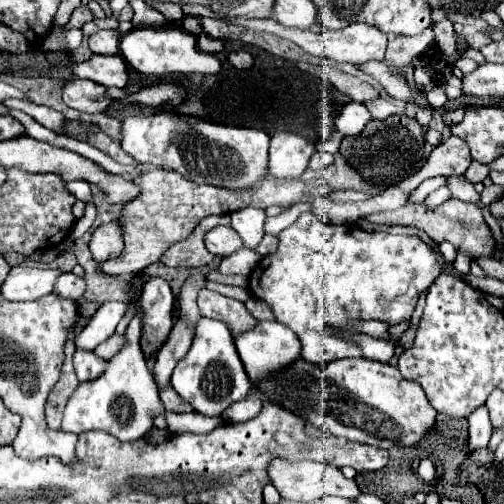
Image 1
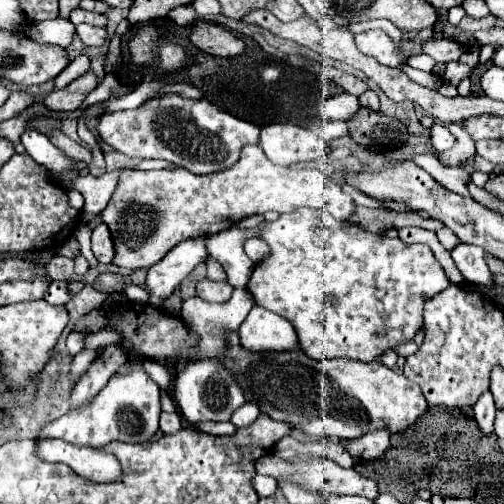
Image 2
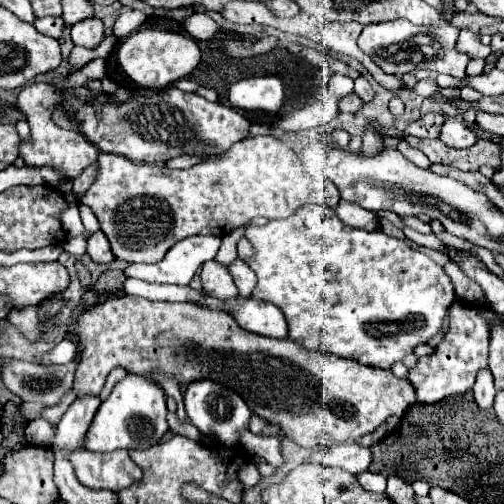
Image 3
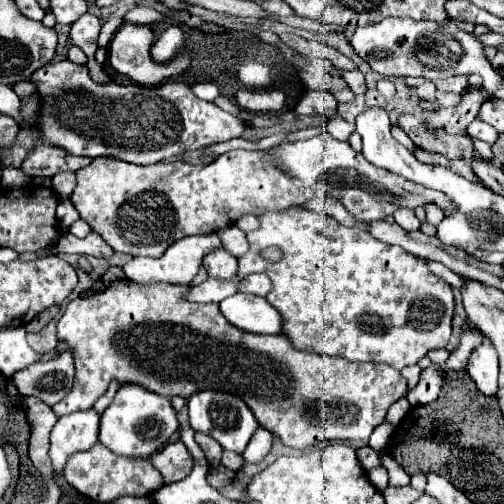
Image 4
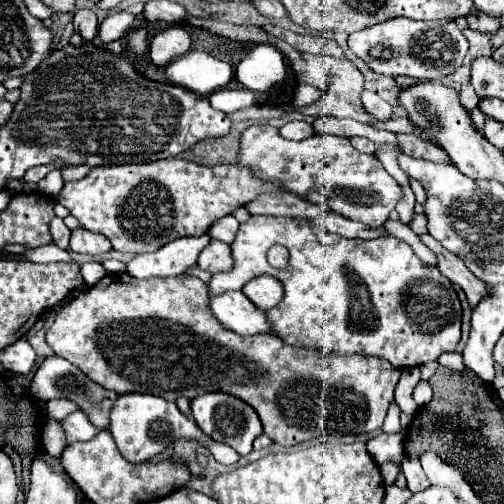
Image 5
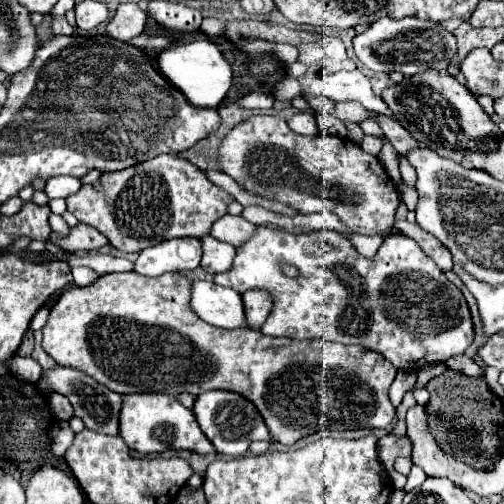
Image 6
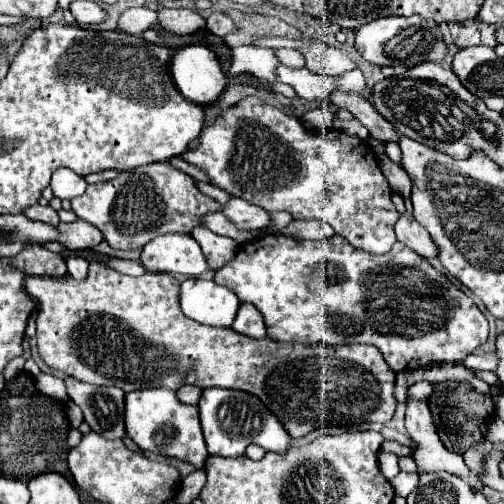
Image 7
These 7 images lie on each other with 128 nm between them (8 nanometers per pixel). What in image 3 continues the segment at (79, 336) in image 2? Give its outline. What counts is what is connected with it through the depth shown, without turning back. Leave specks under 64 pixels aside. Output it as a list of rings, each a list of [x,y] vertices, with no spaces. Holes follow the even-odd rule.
[[[64,338],[60,344],[56,344],[52,352],[40,356],[40,364],[66,364],[72,362],[74,356],[76,356],[76,344]]]

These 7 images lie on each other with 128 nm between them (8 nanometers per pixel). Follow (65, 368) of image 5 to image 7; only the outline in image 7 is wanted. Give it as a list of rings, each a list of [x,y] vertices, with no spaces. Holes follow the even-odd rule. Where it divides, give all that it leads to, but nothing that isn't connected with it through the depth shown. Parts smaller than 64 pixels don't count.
[[[72,376],[66,380],[68,396],[84,412],[84,422],[104,438],[124,438],[124,392],[120,388],[94,386]]]

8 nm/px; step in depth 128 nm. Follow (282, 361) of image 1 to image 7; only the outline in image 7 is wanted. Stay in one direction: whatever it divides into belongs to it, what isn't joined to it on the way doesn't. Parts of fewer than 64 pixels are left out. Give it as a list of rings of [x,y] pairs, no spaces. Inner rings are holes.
[[[190,278],[182,282],[180,304],[188,318],[206,326],[228,328],[236,318],[240,300],[230,288],[224,288],[214,280]]]

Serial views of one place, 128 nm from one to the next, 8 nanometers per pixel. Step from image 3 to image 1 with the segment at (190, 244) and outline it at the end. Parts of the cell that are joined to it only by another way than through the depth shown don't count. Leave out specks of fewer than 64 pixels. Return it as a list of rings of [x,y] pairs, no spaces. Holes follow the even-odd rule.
[[[150,278],[140,292],[142,310],[142,336],[140,348],[146,358],[152,358],[158,348],[166,342],[172,328],[174,316],[174,296],[166,280]]]

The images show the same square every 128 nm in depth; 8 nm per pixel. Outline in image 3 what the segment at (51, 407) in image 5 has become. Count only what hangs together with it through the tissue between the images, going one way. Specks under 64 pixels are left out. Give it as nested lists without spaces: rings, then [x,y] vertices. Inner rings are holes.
[[[114,296],[102,304],[96,304],[94,308],[90,310],[84,310],[82,314],[78,314],[78,318],[72,318],[72,324],[70,328],[76,330],[78,334],[78,342],[84,344],[84,352],[82,352],[82,358],[80,358],[80,364],[78,364],[78,370],[76,370],[76,378],[74,378],[74,392],[76,396],[84,396],[84,394],[100,394],[102,386],[104,386],[104,380],[106,376],[110,374],[112,368],[126,368],[128,372],[132,374],[142,374],[142,376],[150,376],[152,380],[156,378],[154,376],[154,370],[162,370],[164,374],[168,376],[174,376],[178,380],[178,384],[190,384],[192,380],[202,380],[202,378],[208,378],[208,380],[216,380],[228,388],[232,388],[234,392],[238,392],[244,402],[248,404],[248,408],[258,414],[260,418],[264,418],[266,422],[274,422],[282,428],[282,436],[290,438],[292,442],[296,442],[298,446],[308,446],[308,448],[314,448],[314,446],[320,446],[324,440],[332,440],[332,442],[350,442],[350,440],[356,440],[364,434],[370,434],[374,432],[388,416],[398,416],[402,418],[406,414],[406,410],[416,404],[416,390],[412,386],[412,382],[408,378],[398,378],[394,376],[390,370],[382,370],[382,368],[376,368],[376,366],[364,366],[364,364],[358,364],[354,360],[346,360],[346,358],[340,358],[340,356],[328,356],[328,354],[320,354],[320,352],[308,352],[300,346],[296,346],[290,338],[286,340],[276,340],[276,338],[264,338],[264,336],[258,336],[258,334],[252,334],[252,332],[246,332],[242,330],[236,320],[230,316],[230,314],[222,314],[222,312],[216,312],[216,310],[208,310],[208,308],[202,308],[198,304],[174,304],[174,302],[150,302],[146,298],[138,298],[138,296]]]

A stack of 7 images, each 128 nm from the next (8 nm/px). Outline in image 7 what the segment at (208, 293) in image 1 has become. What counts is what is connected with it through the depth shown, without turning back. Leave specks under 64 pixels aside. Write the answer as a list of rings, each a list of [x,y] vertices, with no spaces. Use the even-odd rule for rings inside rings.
[[[206,226],[194,228],[192,238],[200,244],[200,248],[202,248],[204,256],[206,256],[208,268],[214,270],[214,272],[220,270],[224,264],[228,264],[232,260],[232,256],[236,256],[238,244],[232,238],[218,236],[218,234],[210,232]]]

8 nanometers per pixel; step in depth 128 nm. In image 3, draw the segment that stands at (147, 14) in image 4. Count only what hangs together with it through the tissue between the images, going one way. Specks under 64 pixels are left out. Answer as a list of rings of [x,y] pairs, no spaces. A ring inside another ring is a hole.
[[[128,10],[128,12],[120,14],[118,20],[116,20],[116,24],[114,24],[114,30],[120,30],[120,34],[114,32],[116,38],[118,38],[118,40],[126,38],[126,36],[128,36],[130,32],[134,32],[144,20],[146,20],[146,14],[140,12],[140,10]]]

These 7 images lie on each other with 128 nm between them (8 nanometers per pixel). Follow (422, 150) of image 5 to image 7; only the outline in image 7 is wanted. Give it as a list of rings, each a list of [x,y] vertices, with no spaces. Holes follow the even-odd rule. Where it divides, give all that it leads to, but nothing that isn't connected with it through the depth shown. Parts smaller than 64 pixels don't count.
[[[334,92],[330,96],[330,102],[336,104],[338,108],[346,108],[348,112],[352,112],[354,118],[358,118],[370,130],[370,138],[384,140],[384,142],[396,142],[396,144],[400,142],[398,130],[392,124],[388,124],[388,120],[368,100],[356,94]]]

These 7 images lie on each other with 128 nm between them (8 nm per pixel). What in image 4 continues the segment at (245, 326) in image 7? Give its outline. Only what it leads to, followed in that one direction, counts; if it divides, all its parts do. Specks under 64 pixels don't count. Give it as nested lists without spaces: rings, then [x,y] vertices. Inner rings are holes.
[[[248,274],[246,278],[240,280],[240,292],[246,292],[246,294],[266,296],[268,288],[272,288],[272,286],[270,286],[268,276],[264,276],[264,274]]]

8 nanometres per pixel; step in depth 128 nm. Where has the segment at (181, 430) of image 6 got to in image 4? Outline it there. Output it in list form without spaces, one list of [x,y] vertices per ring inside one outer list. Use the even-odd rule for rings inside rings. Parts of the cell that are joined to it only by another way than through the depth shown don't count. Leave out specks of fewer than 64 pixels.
[[[122,384],[112,404],[100,416],[98,442],[104,444],[114,454],[146,458],[152,452],[158,452],[160,448],[164,448],[164,444],[178,430],[178,426],[180,424],[178,424],[176,412],[168,398],[156,396],[154,392],[148,392],[146,388],[140,388],[136,384]],[[224,452],[224,456],[222,456],[222,464],[224,464],[228,470],[238,470],[238,468],[242,468],[244,460],[242,460],[242,456],[240,456],[240,454]]]

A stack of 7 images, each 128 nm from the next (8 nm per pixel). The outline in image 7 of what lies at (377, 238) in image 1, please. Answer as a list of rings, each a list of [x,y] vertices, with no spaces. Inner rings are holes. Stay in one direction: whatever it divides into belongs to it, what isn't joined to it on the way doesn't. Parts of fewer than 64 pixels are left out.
[[[268,234],[268,236],[262,236],[260,240],[252,240],[252,242],[244,244],[238,250],[238,254],[224,268],[220,268],[216,272],[214,282],[228,286],[240,298],[240,302],[252,302],[262,312],[268,336],[272,340],[304,342],[304,344],[320,342],[320,344],[332,344],[332,346],[336,346],[336,344],[372,344],[382,352],[384,360],[388,362],[388,366],[394,372],[426,368],[428,364],[434,364],[434,362],[462,362],[468,354],[474,352],[474,348],[482,346],[488,338],[488,322],[486,322],[484,314],[478,310],[478,306],[472,302],[472,298],[466,296],[458,286],[454,286],[446,276],[442,276],[428,260],[420,258],[416,252],[412,252],[408,246],[404,246],[400,242],[396,242],[392,246],[392,250],[386,254],[370,254],[360,248],[354,248],[348,240],[344,240],[344,236],[332,236],[328,240],[314,242],[314,240],[294,240],[294,238],[288,238],[282,234]]]

